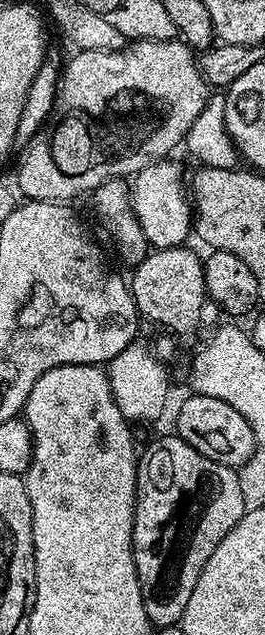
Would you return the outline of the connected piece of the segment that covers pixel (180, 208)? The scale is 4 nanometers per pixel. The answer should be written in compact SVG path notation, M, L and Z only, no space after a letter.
M174 160L153 162L133 175L130 186L130 208L144 228L147 243L154 250L181 247L192 234L192 206L188 201L188 186L182 182L182 170Z

